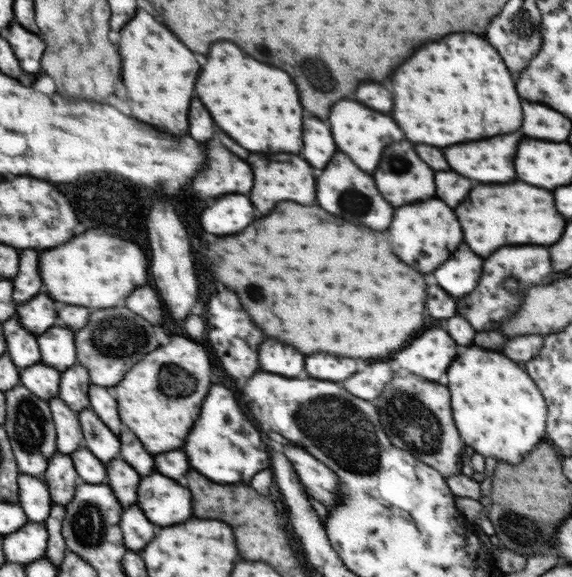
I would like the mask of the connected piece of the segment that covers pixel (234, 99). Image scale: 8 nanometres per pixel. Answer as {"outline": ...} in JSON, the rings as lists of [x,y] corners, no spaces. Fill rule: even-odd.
{"outline":[[[229,41],[211,47],[203,65],[203,79],[199,79],[197,97],[207,103],[207,109],[215,115],[215,123],[249,151],[297,153],[303,149],[303,109],[291,77],[277,67],[245,55]]]}

